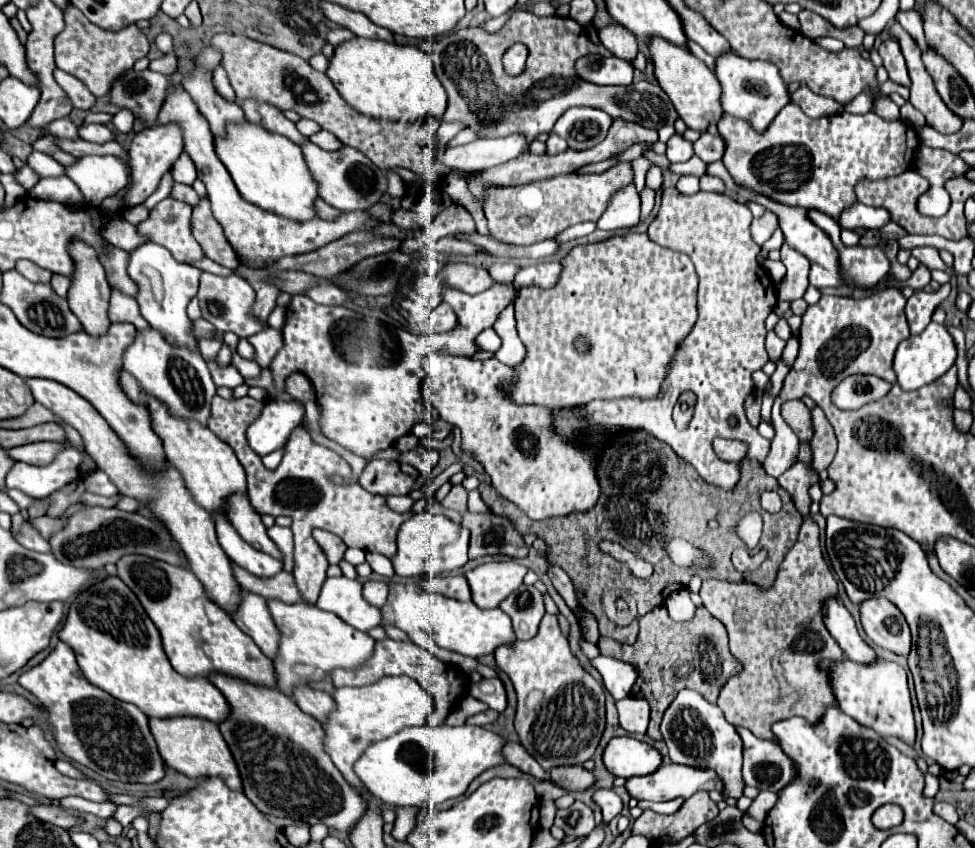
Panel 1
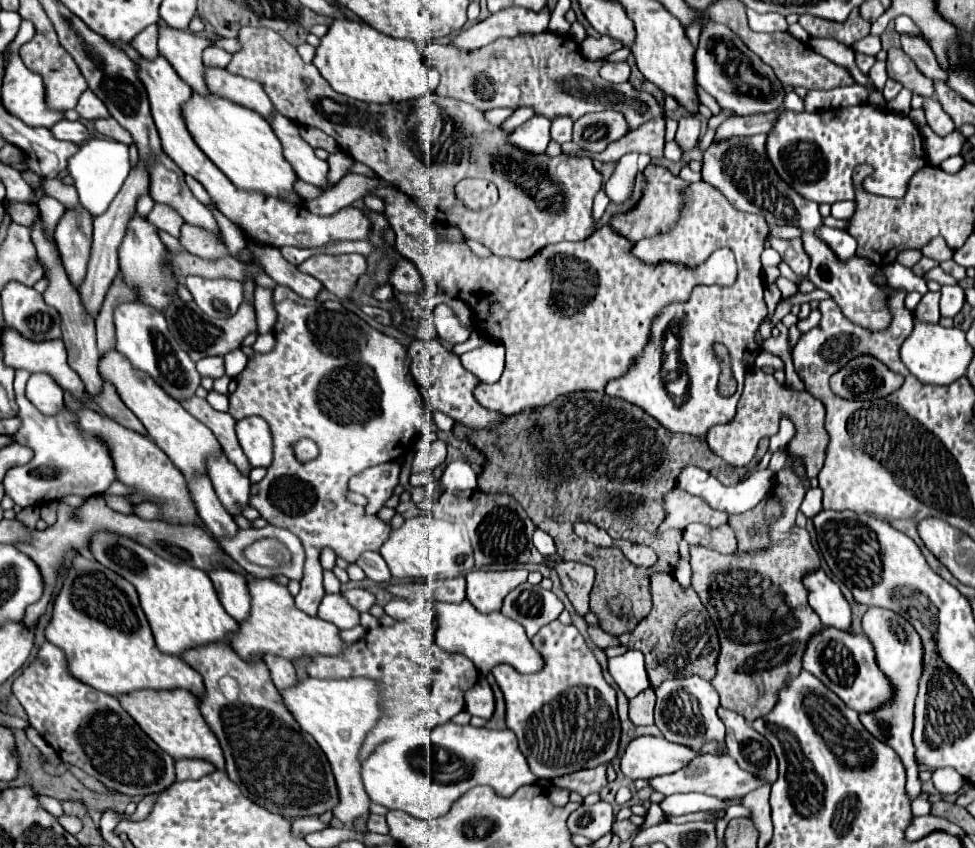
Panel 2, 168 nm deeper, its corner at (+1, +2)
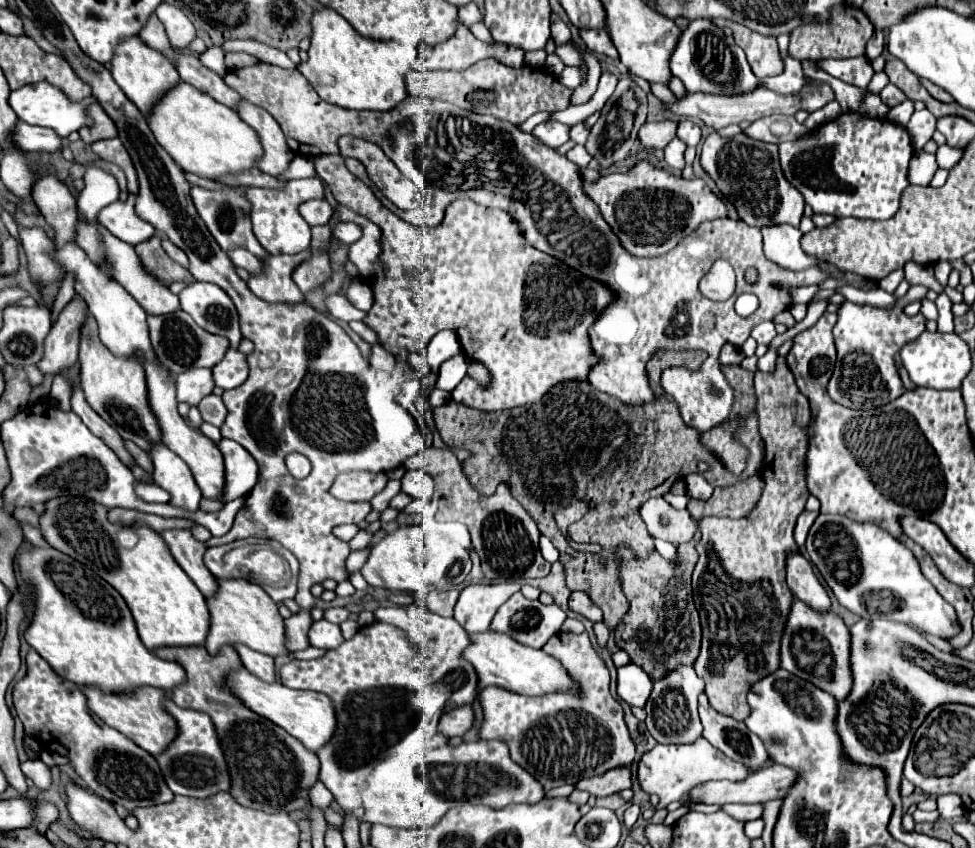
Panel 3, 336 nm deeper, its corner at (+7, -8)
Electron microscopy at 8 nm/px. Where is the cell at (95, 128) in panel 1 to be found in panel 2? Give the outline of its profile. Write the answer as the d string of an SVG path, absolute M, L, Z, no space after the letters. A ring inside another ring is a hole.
M61 120L51 130L53 130L53 136L57 136L59 140L69 140L75 144L83 144L89 140L89 130L79 120L77 122Z

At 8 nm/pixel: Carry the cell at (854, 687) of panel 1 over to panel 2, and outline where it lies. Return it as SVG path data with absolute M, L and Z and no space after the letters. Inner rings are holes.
M823 628L821 636L813 636L813 640L809 642L809 648L803 656L803 668L817 676L849 708L853 708L859 714L875 712L877 708L891 704L895 698L895 686L879 668L873 644L863 634L859 636L853 632Z

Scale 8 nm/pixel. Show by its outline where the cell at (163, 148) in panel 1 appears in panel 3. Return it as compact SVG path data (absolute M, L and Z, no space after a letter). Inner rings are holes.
M75 296L59 314L57 322L53 324L47 340L45 340L45 354L37 364L43 376L47 374L61 374L63 370L77 364L77 350L79 350L79 330L87 312L87 304L81 296Z

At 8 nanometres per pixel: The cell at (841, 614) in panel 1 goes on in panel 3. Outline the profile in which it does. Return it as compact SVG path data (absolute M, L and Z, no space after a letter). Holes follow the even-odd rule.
M787 552L787 584L793 596L807 602L813 610L829 610L831 602L825 588L813 574L811 562L799 552Z

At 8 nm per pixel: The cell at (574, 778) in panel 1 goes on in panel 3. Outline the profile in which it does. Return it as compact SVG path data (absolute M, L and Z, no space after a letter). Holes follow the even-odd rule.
M615 768L609 770L607 774L601 776L593 776L593 778L585 778L577 784L579 790L587 790L593 796L611 796L611 794L619 794L621 790L633 788L631 784L631 768Z

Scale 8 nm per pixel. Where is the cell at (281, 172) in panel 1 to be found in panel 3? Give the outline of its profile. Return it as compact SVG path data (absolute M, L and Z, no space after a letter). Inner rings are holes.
M179 82L155 102L151 114L147 116L147 124L155 134L155 140L185 172L193 172L209 180L249 170L253 168L255 158L263 154L251 126L247 126L225 104L215 102L211 96L187 86L185 82Z

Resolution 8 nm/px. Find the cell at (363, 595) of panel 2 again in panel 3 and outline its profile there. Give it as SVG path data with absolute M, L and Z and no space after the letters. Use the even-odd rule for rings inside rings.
M327 608L323 618L327 618L333 624L341 624L341 622L345 622L349 618L349 610L347 608Z

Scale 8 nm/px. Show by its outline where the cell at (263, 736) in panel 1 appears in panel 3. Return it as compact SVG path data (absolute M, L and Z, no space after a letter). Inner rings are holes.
M165 646L155 648L153 652L163 660L179 662L187 672L187 680L171 690L173 702L183 708L207 712L213 718L231 772L231 796L241 806L271 814L307 808L309 788L319 776L319 758L315 758L315 752L299 744L297 738L291 738L283 728L259 718L255 712L249 712L223 688L225 676L241 666L235 650L223 646L215 656L211 656L203 646Z

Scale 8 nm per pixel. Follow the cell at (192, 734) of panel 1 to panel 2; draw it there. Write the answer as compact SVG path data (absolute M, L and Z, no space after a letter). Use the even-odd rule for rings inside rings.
M131 692L129 696L119 696L119 702L125 704L125 710L129 710L141 730L173 760L197 758L213 764L217 770L225 770L225 758L219 740L205 724L199 710L199 700L191 692Z

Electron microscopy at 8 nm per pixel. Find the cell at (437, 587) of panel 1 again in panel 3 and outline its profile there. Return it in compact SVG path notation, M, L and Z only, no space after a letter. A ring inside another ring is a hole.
M449 590L449 592L431 592L425 596L423 604L439 614L439 616L453 616L453 606L457 602L457 596L459 596L459 590Z

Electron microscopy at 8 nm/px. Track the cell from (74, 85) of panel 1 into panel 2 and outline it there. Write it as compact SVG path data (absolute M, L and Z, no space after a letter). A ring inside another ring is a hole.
M85 90L81 96L79 96L79 102L77 102L77 114L85 120L97 120L97 118L109 118L109 112L105 108L105 104L91 92L91 90Z

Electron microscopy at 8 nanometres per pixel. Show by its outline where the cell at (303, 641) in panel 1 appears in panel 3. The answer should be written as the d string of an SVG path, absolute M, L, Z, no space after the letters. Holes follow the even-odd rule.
M217 578L217 592L207 598L211 624L205 640L205 650L217 654L223 644L245 644L257 652L269 656L287 654L285 626L277 610L277 604L253 582L245 578Z

